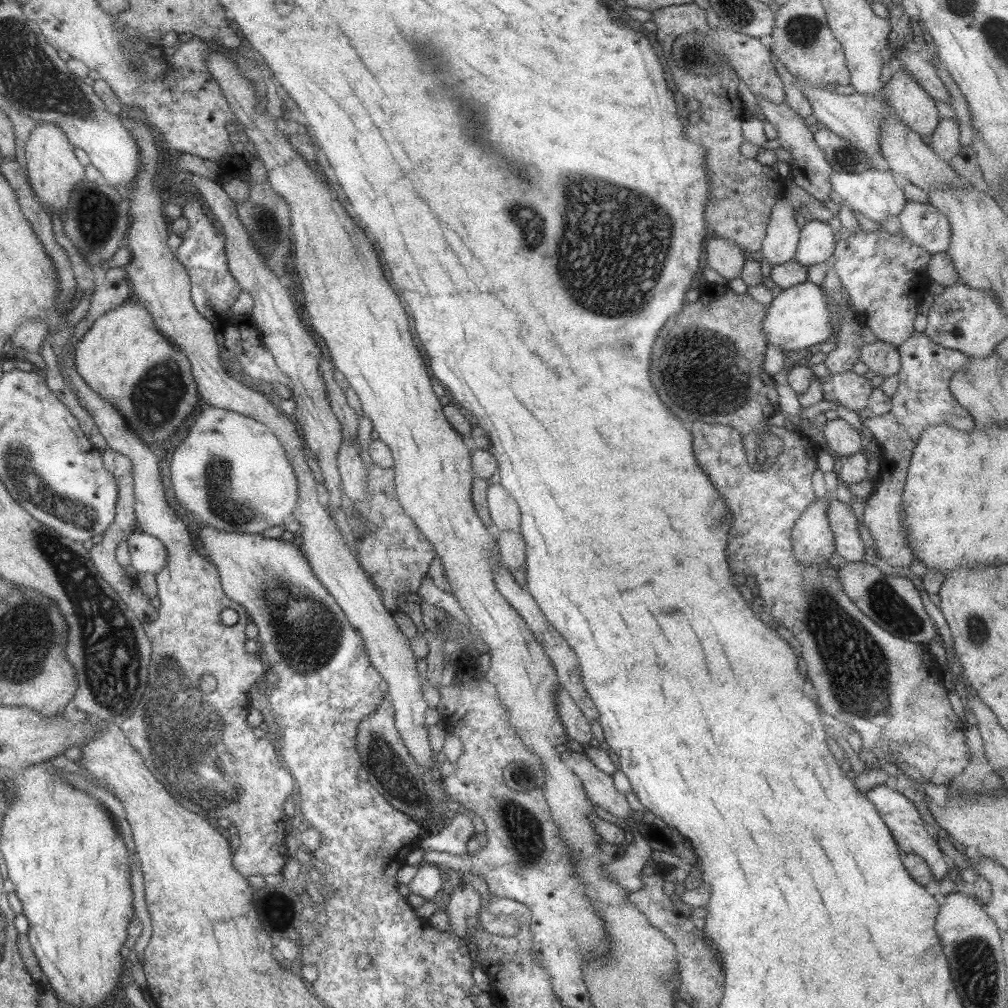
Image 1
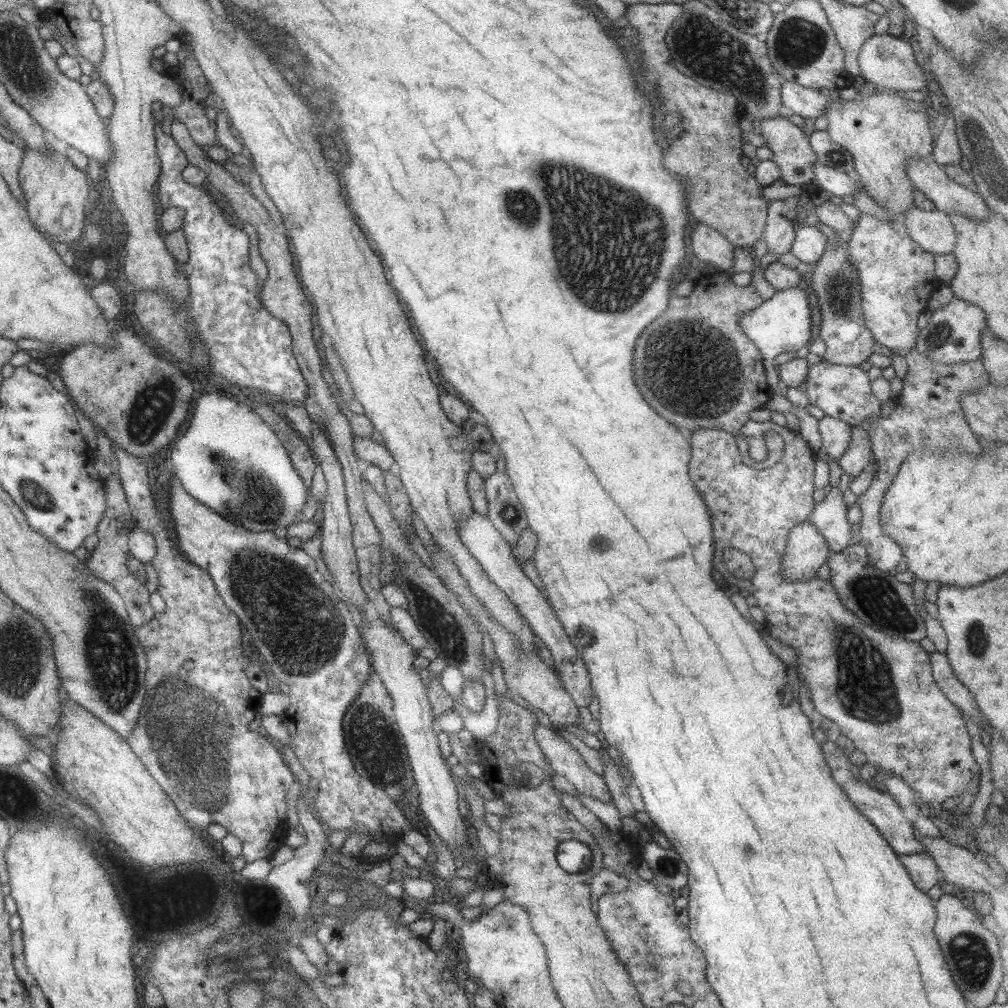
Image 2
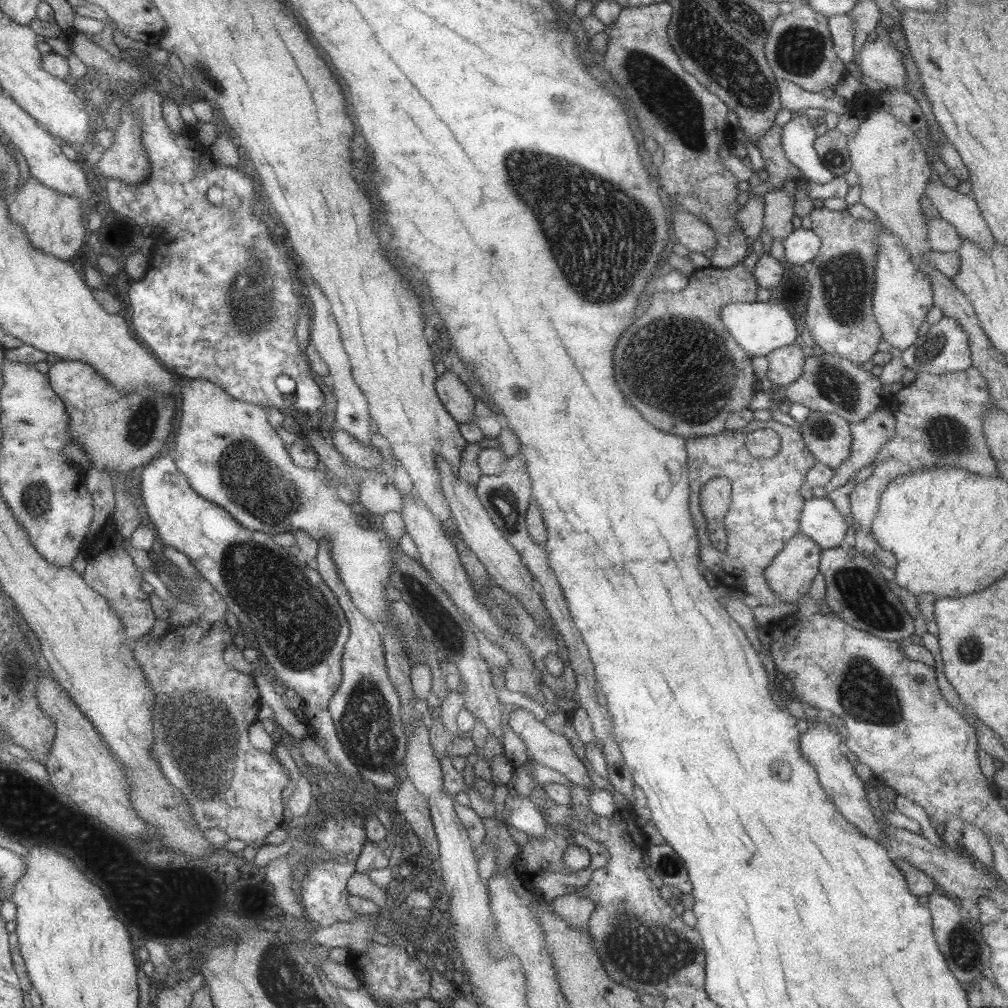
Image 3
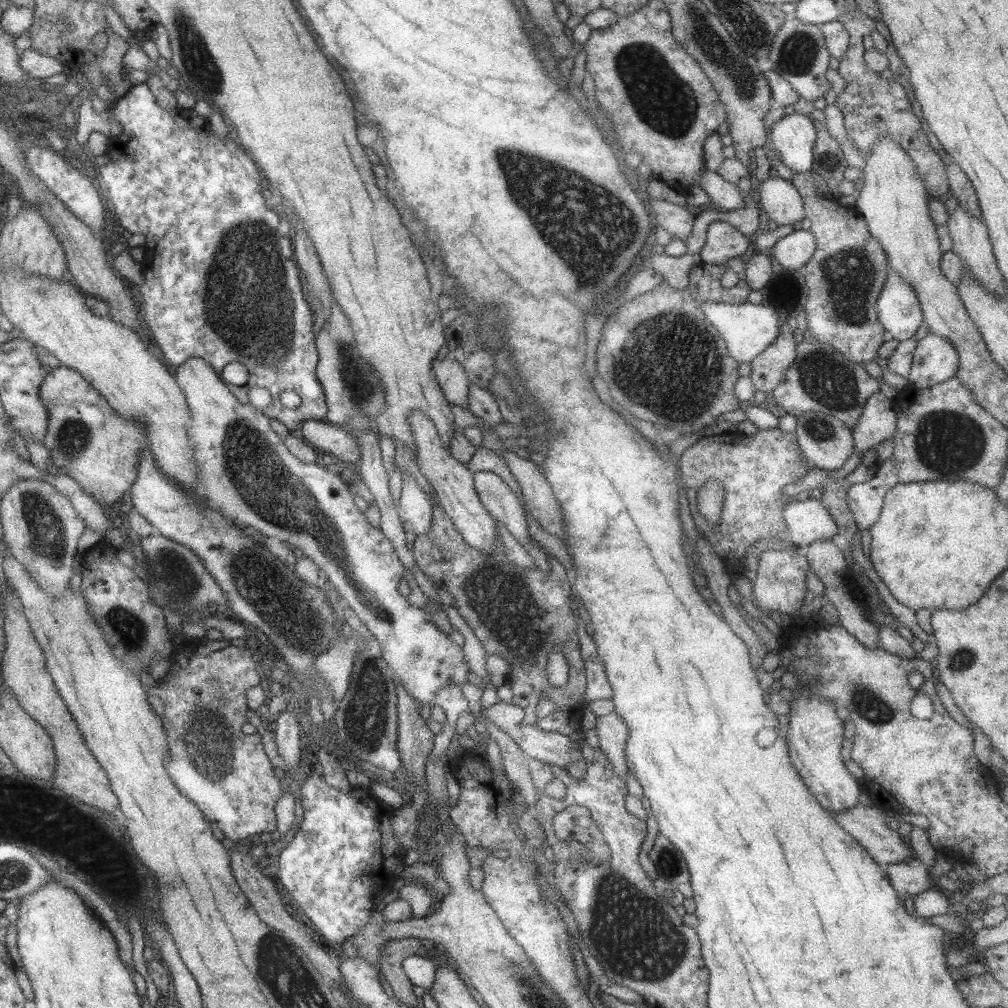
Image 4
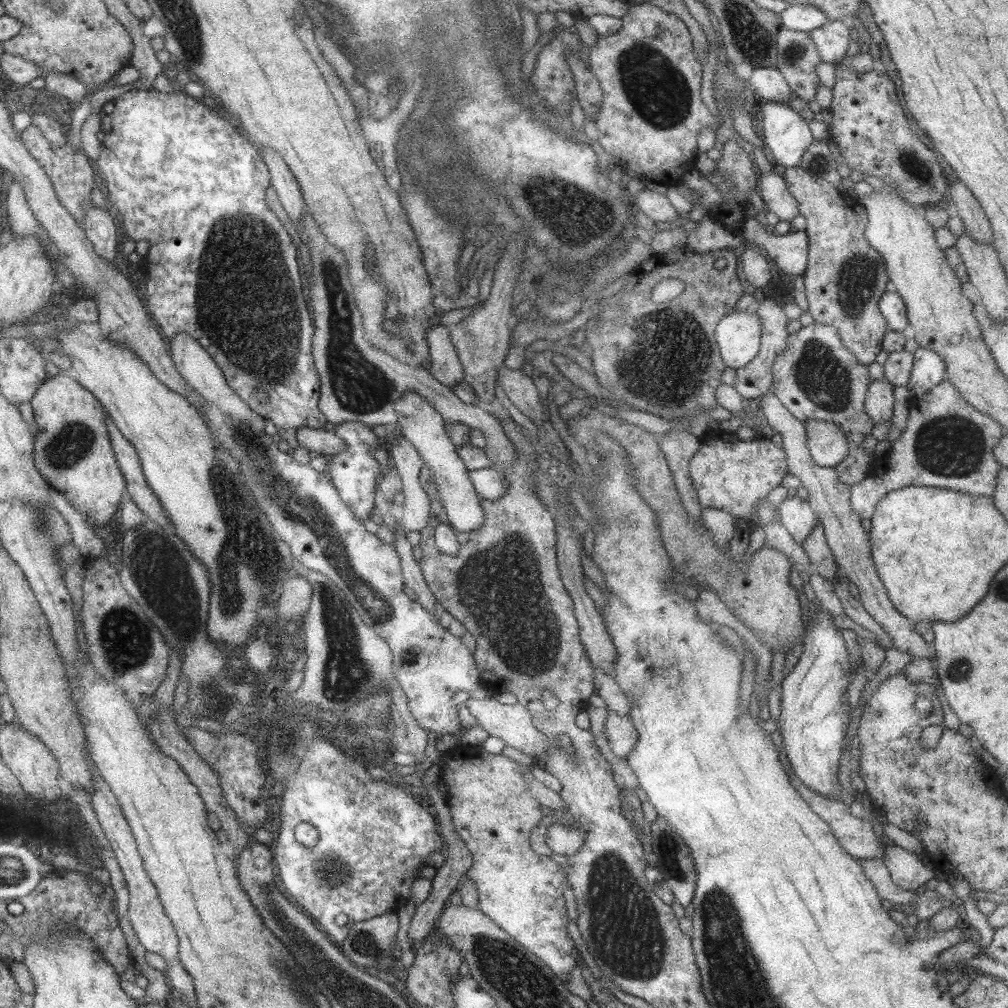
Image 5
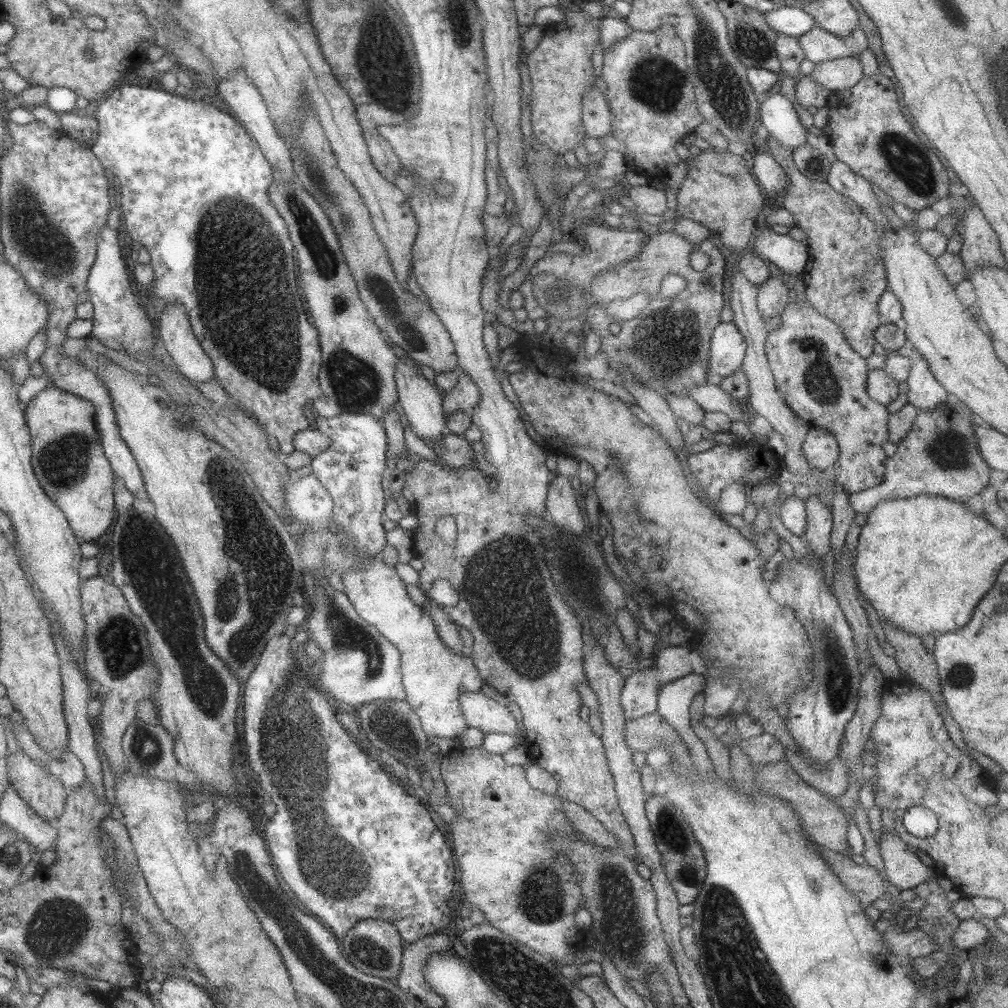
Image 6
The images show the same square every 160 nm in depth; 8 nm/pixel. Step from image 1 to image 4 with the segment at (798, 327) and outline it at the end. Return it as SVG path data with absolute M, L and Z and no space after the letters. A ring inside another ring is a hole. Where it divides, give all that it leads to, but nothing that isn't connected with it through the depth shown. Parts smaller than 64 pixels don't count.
M747 301L741 304L706 302L701 304L700 309L705 319L721 335L729 357L739 364L751 363L751 360L765 350L779 334L779 320L777 320L779 316L775 316L772 308L761 306L761 303L751 304Z

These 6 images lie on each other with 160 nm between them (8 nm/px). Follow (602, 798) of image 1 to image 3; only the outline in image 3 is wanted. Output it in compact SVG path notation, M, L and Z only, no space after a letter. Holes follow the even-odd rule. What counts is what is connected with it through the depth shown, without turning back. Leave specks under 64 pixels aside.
M520 707L508 713L507 724L513 731L513 734L516 734L524 742L530 759L533 759L543 766L547 766L547 768L551 768L551 770L556 770L559 774L568 778L573 785L579 785L585 789L590 785L587 769L575 754L568 738L545 728L543 722L533 717L533 713L527 712Z

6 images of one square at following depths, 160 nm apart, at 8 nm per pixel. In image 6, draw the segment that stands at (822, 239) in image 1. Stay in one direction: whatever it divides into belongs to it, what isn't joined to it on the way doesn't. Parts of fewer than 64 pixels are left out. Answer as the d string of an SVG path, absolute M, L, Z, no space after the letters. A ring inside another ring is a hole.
M769 225L756 227L755 252L761 259L775 264L789 275L803 273L807 264L808 247L785 234L773 232Z

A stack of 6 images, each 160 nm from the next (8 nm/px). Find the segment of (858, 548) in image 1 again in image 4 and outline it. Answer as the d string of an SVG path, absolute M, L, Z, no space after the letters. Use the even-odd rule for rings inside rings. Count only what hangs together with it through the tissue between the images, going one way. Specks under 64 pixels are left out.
M815 498L791 499L782 510L782 519L787 527L787 540L802 550L813 541L832 540L836 533L828 510Z

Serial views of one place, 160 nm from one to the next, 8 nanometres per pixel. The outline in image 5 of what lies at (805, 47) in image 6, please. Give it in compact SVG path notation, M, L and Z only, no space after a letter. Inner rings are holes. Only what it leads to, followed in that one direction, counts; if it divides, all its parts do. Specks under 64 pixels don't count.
M827 21L819 28L808 32L816 46L821 62L838 62L844 58L850 45L850 30L847 21Z

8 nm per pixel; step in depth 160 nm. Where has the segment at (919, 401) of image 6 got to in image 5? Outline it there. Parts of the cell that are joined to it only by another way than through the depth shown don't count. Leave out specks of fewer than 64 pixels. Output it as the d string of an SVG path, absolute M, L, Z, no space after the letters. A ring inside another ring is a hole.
M919 349L912 354L913 365L906 388L912 397L921 398L933 387L946 380L945 363L939 355L927 349Z

